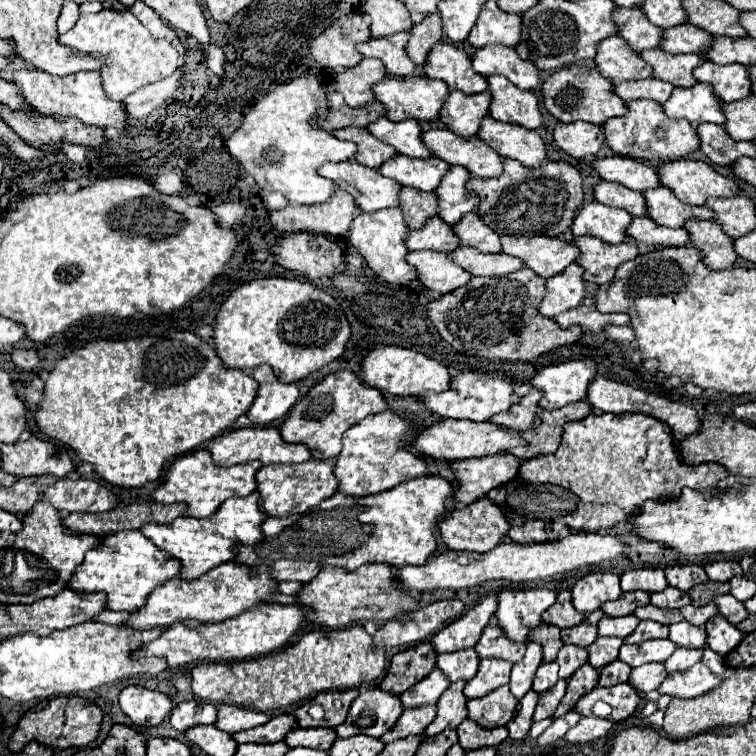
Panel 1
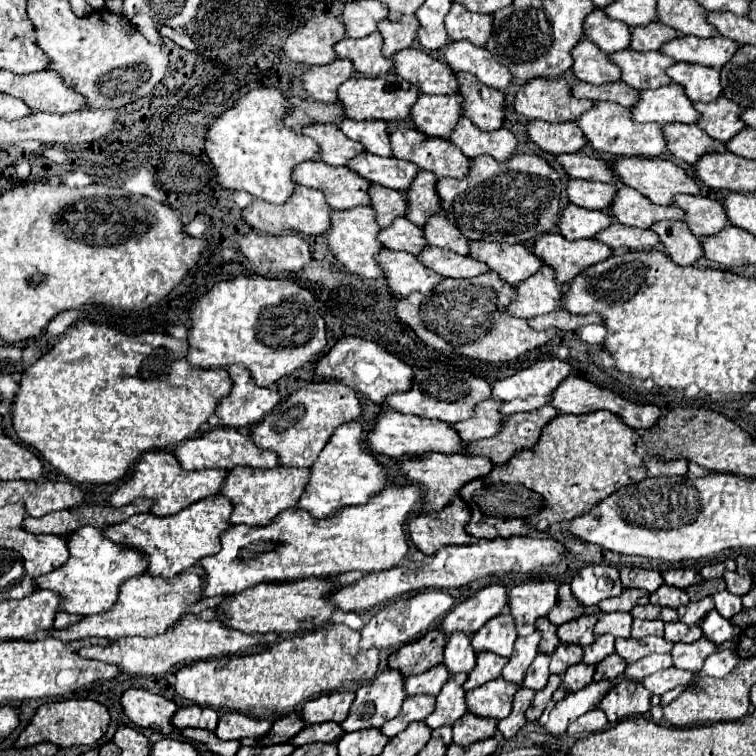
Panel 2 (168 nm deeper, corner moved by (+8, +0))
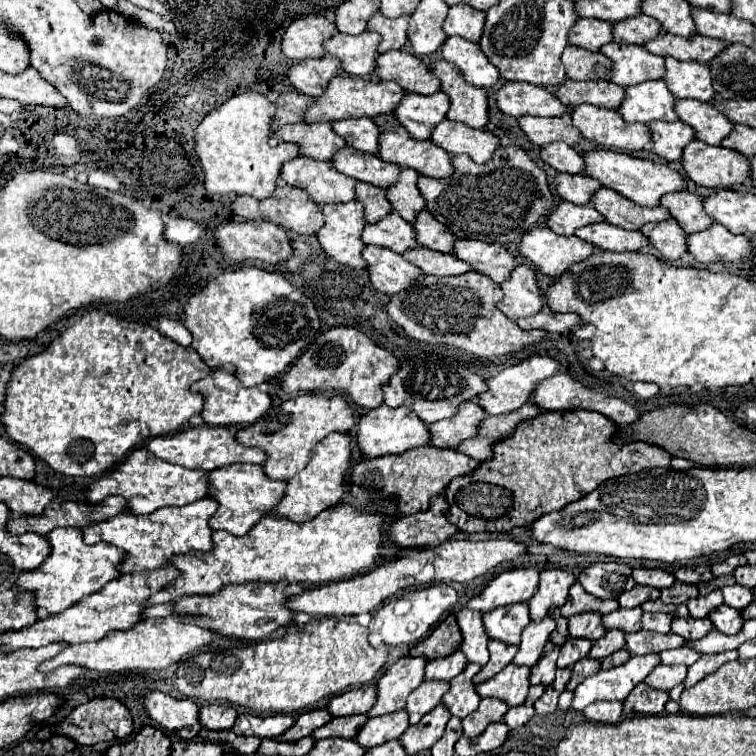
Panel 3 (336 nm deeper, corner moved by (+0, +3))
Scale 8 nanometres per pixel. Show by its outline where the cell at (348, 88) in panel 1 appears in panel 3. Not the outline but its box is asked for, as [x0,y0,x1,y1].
[289,57,341,97]

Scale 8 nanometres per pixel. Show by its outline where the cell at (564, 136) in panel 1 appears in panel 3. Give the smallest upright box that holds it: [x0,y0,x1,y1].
[519,115,581,145]

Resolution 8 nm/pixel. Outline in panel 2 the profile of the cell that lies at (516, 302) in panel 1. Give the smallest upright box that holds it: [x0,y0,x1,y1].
[395,272,557,364]

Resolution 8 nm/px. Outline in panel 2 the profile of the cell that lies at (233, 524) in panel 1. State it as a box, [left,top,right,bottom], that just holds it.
[103,494,233,578]

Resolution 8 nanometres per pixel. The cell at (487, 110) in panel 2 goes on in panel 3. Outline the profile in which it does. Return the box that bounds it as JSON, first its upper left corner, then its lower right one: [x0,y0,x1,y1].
[433,61,489,129]

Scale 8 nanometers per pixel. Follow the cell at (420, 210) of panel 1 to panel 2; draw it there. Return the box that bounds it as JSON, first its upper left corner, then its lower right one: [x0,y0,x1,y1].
[369,184,405,228]

